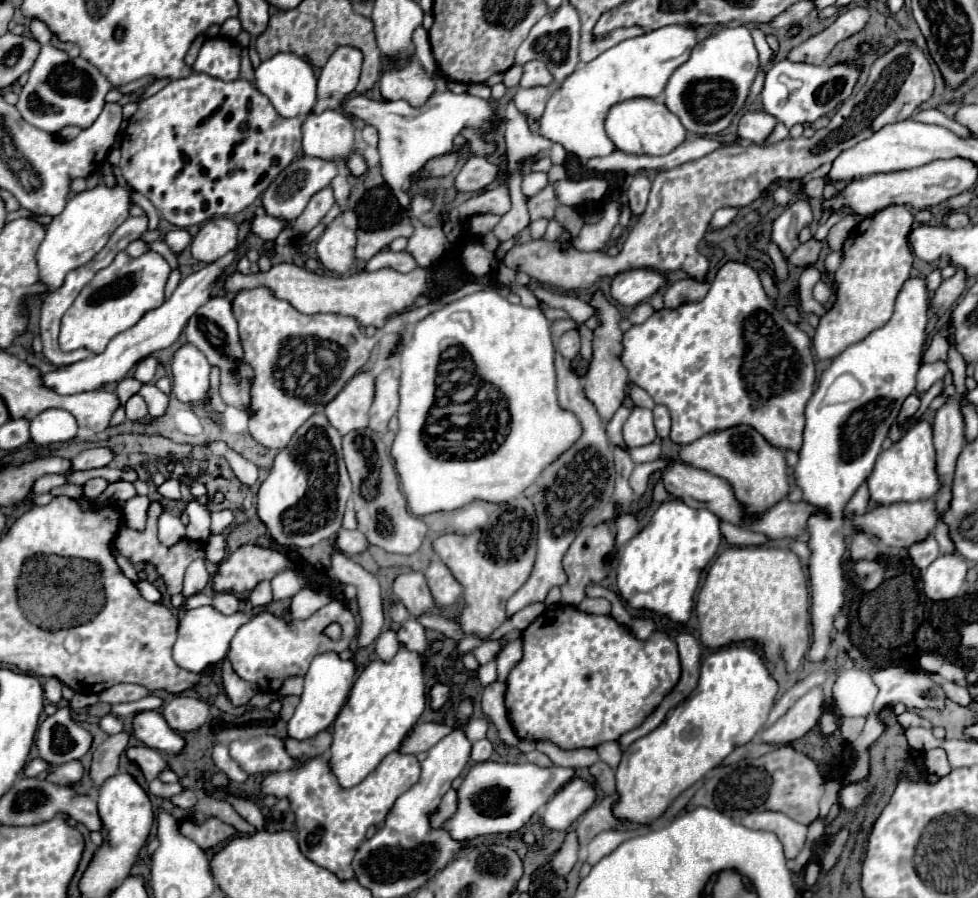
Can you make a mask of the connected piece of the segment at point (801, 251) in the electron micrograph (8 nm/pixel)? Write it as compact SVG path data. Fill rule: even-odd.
M809 239L807 243L801 243L801 245L789 255L789 263L797 265L797 267L815 265L815 263L817 263L817 257L819 257L819 251L821 251L821 245L823 245L823 243L815 241L815 239Z

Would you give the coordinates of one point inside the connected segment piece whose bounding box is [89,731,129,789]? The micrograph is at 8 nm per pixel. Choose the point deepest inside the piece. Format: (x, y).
(105, 763)

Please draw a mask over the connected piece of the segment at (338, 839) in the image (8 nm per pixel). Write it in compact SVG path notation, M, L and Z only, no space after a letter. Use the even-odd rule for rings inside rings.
M393 751L359 785L351 789L343 789L337 783L329 763L321 755L303 761L299 767L293 767L291 771L267 775L261 783L261 793L273 795L277 799L283 797L289 799L291 811L295 815L297 843L301 853L309 857L313 863L321 865L323 869L335 873L341 881L347 881L347 879L355 879L351 861L353 861L353 853L357 853L361 841L365 839L367 829L371 825L381 823L387 817L397 797L417 783L419 773L421 767L415 755Z

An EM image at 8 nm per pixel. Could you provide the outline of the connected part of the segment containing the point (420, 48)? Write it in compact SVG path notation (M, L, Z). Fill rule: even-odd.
M419 25L413 31L413 43L415 43L415 59L425 67L427 73L437 73L438 67L431 53L431 45L429 45L429 37L427 37L427 29L423 25Z

